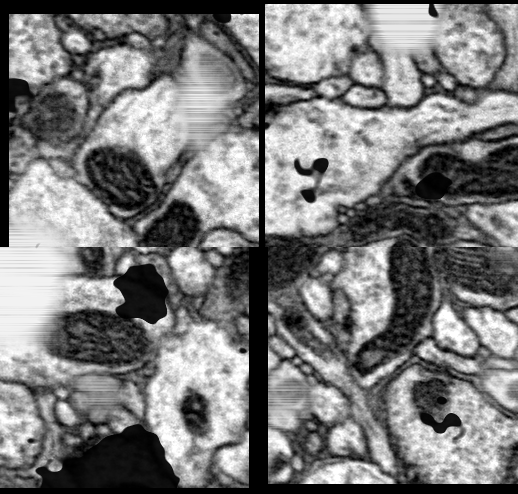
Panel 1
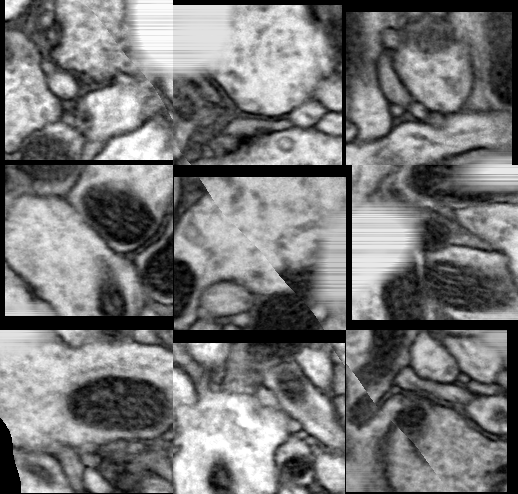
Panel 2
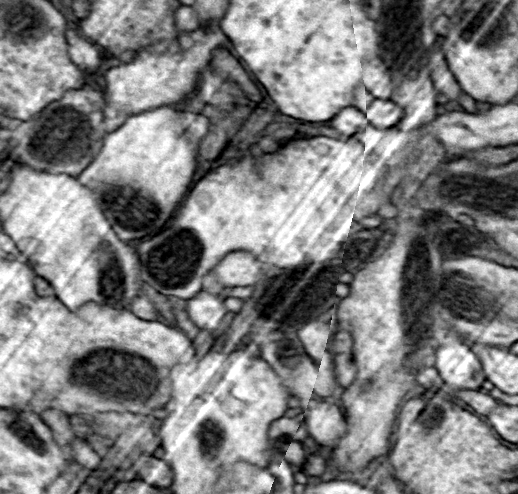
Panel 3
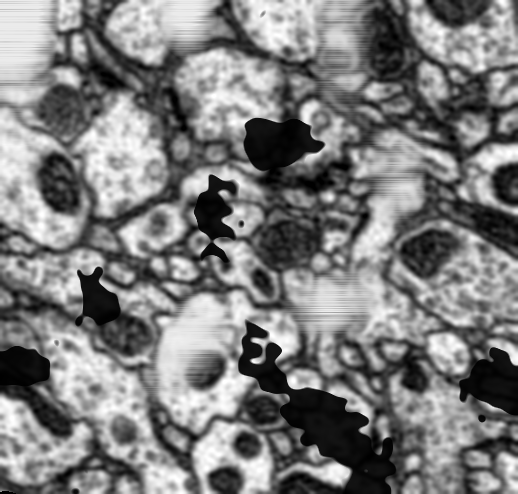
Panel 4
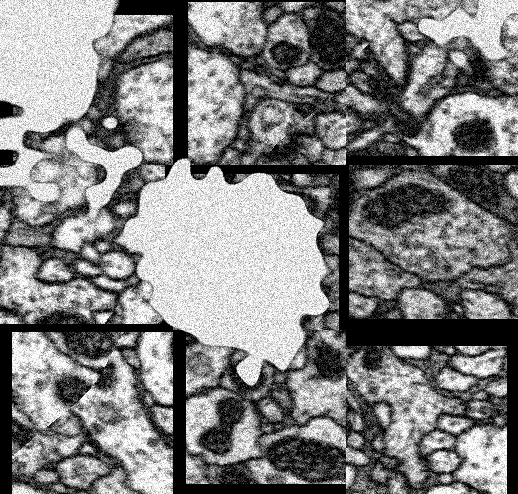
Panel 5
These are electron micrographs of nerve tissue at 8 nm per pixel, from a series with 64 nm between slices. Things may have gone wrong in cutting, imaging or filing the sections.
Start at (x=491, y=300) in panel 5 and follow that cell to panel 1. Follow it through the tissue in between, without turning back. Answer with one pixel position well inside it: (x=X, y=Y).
(x=495, y=331)

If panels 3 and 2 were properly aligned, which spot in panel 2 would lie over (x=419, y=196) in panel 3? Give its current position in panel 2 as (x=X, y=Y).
(x=395, y=189)

